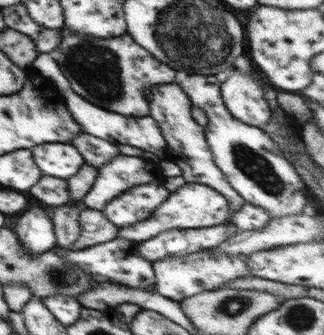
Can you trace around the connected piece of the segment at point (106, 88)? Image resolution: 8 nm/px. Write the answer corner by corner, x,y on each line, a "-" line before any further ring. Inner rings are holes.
62,31
62,39
51,57
59,64
62,74
69,80
71,89
89,103
125,117
150,115
144,91
155,85
173,83
175,71
157,61
135,43
127,33
114,38
99,38

